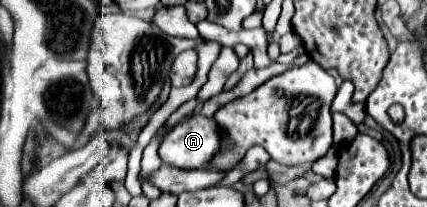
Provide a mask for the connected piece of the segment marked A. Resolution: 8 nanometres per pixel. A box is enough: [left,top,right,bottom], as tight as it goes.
[158,115,218,169]

